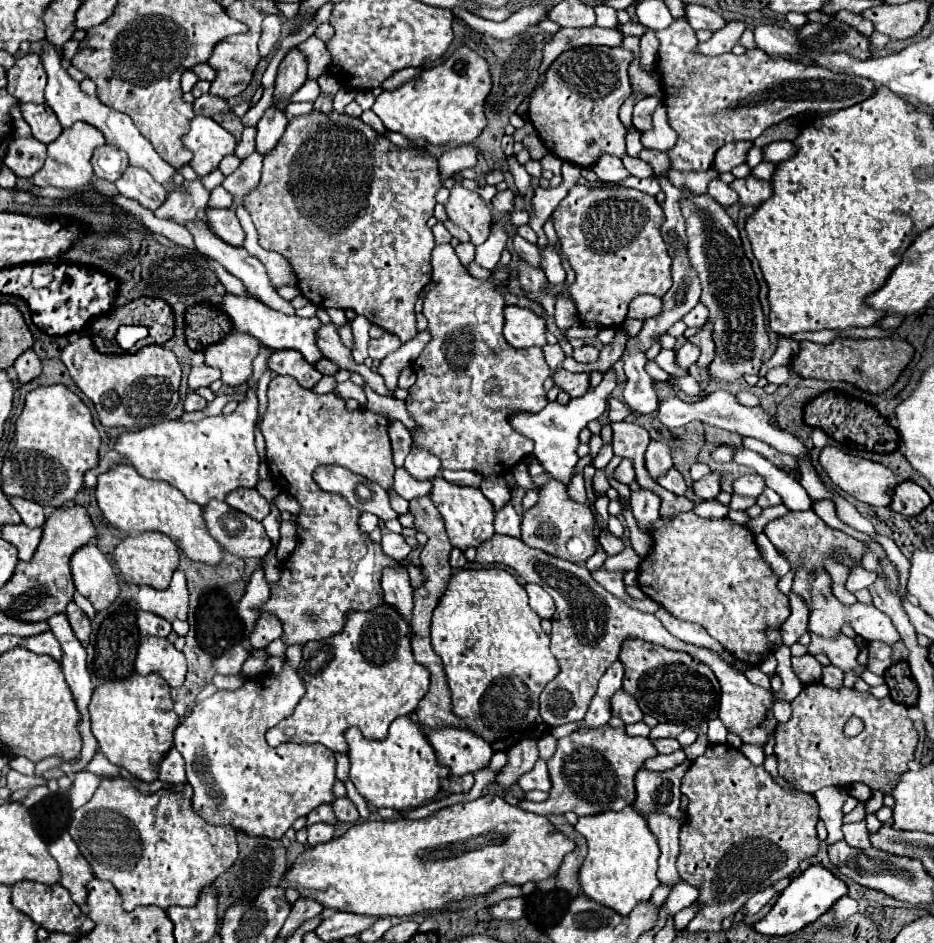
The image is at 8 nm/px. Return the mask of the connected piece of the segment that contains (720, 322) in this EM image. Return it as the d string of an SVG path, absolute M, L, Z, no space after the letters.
M681 188L681 192L683 198L679 204L687 226L687 256L701 280L701 304L709 308L707 322L713 326L715 358L707 368L709 376L713 380L735 382L745 374L759 374L763 354L771 348L771 340L759 302L759 282L743 252L739 230L709 194L695 194L687 188Z

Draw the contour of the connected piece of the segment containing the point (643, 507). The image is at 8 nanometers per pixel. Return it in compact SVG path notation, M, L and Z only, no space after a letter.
M641 488L639 492L631 494L631 508L637 520L637 528L643 534L651 534L653 524L659 520L659 496Z

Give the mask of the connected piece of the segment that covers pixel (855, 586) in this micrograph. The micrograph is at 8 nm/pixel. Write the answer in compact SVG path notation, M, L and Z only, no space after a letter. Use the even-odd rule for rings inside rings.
M813 510L807 512L789 512L783 518L775 518L765 526L765 536L771 540L771 544L789 560L791 564L791 572L793 572L793 592L799 594L807 608L811 608L811 592L813 592L813 580L815 580L815 570L823 570L825 568L825 558L831 558L837 562L837 550L841 550L843 556L849 556L853 560L853 566L849 566L849 578L845 582L845 588L849 592L857 592L857 590L865 590L869 588L875 580L877 580L877 572L869 572L861 566L863 554L865 554L865 544L841 530L835 530L831 526L827 526ZM799 560L803 560L803 564L799 566Z

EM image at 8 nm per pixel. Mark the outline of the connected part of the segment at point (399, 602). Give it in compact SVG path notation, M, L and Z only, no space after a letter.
M397 562L395 568L389 566L383 570L381 576L381 588L387 604L393 604L401 614L405 614L405 620L411 620L413 610L413 590L409 582L409 570L403 562Z

